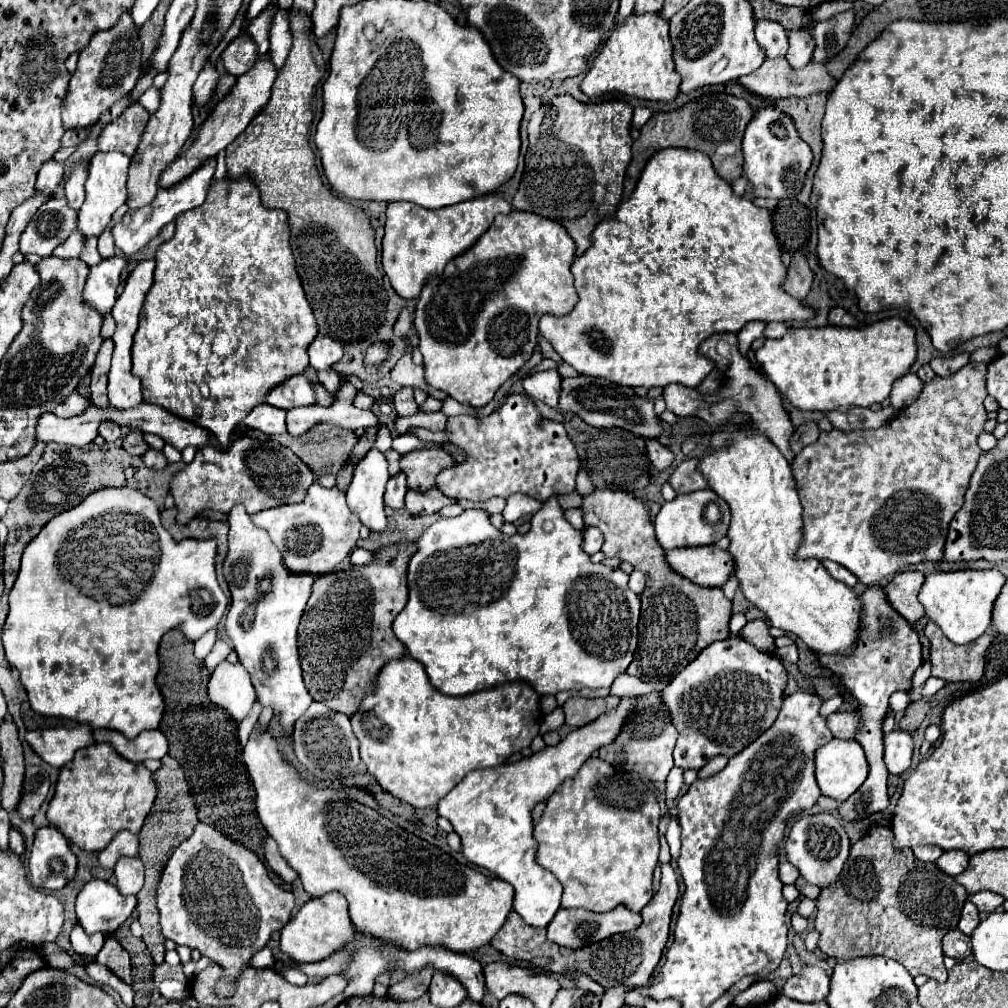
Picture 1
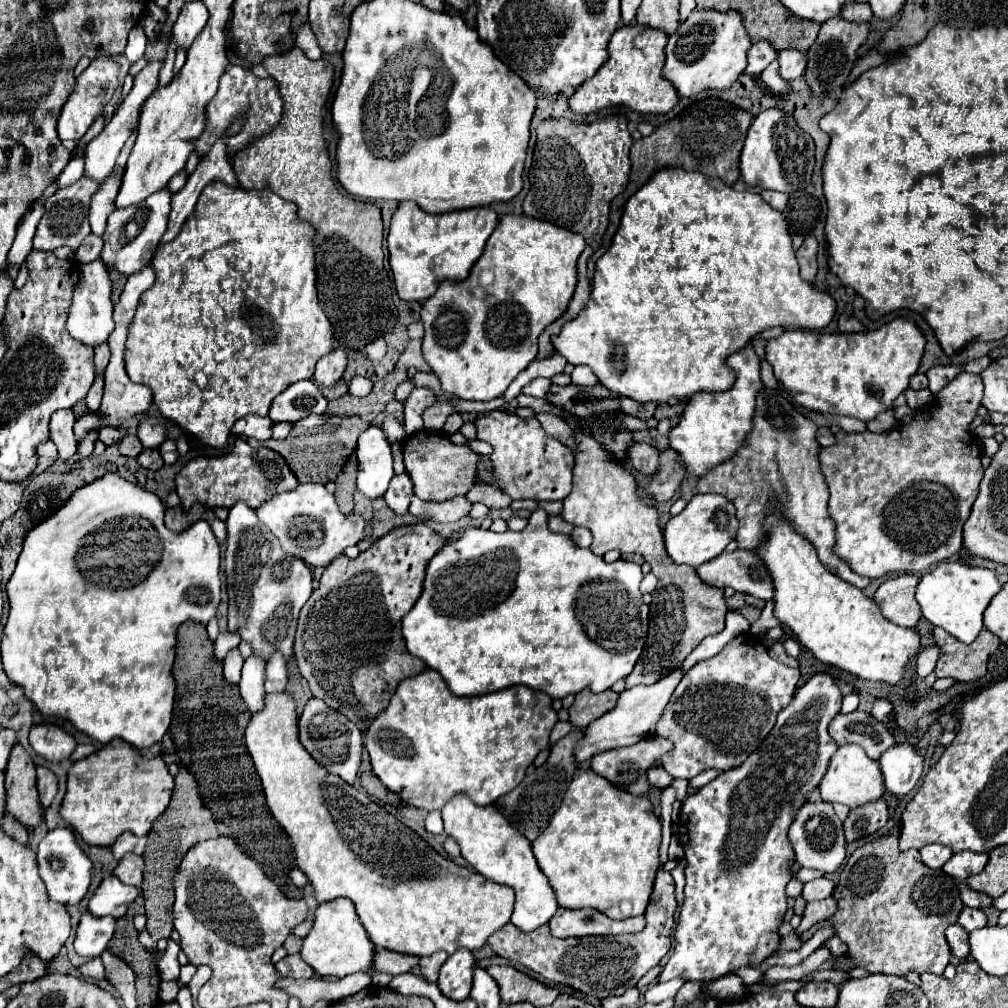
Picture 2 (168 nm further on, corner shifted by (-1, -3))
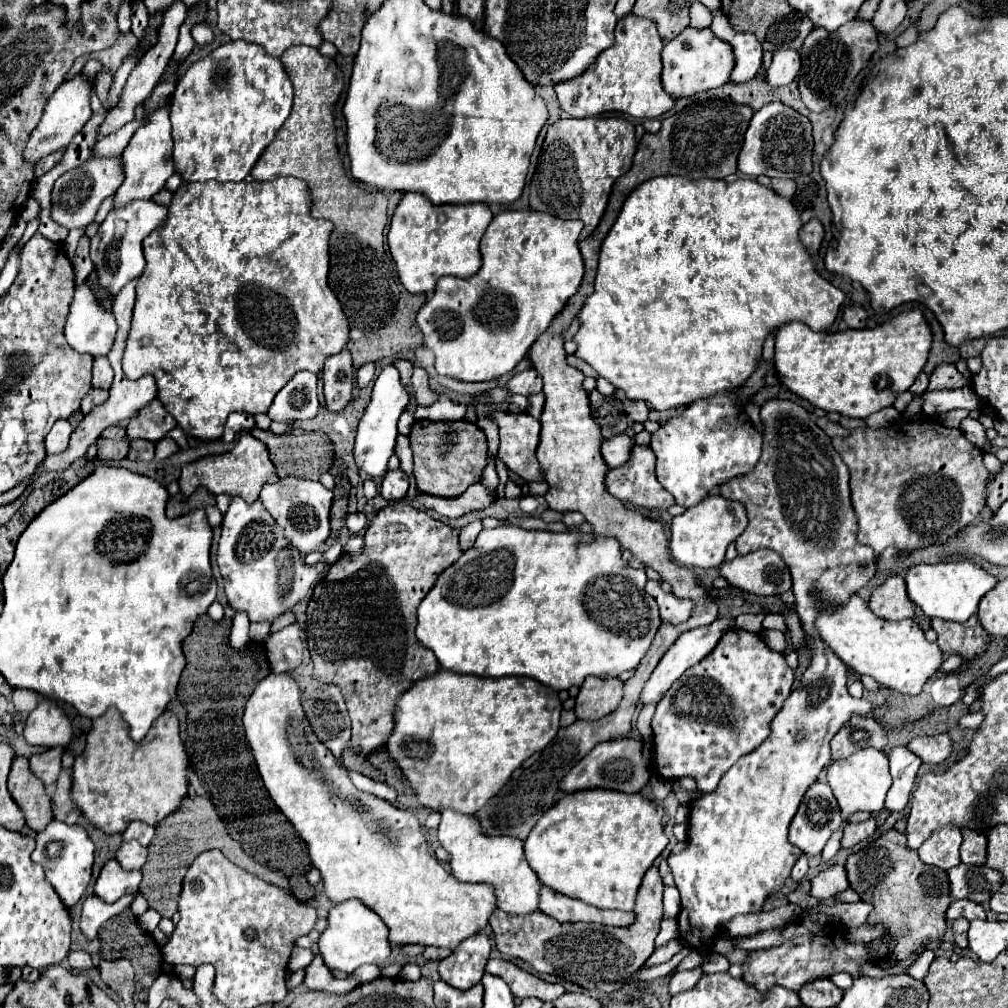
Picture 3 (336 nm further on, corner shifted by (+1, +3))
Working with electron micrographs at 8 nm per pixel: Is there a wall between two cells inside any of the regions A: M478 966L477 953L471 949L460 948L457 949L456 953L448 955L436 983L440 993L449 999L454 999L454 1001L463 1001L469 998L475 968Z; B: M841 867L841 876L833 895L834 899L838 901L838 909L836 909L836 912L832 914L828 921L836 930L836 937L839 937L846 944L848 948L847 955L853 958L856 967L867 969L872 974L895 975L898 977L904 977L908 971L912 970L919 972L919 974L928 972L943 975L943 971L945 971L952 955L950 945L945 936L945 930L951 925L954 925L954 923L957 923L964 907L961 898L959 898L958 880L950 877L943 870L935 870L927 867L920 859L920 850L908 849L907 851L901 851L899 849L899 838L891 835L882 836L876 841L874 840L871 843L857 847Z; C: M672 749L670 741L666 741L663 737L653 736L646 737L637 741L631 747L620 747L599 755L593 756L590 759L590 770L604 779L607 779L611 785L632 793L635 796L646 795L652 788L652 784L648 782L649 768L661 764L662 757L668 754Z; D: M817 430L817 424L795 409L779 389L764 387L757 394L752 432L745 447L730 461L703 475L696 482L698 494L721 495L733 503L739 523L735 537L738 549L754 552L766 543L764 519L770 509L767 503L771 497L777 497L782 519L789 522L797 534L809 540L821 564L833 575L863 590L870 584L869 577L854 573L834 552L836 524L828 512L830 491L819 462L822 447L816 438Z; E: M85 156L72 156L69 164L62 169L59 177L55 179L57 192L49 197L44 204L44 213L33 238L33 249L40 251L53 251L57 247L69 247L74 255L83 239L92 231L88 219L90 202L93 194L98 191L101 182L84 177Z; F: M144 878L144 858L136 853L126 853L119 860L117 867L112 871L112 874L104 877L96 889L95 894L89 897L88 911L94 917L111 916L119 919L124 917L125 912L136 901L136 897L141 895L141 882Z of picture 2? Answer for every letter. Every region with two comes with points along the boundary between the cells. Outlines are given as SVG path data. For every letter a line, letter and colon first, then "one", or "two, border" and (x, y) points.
A: one
B: one
C: one
D: one
E: two, border (83, 177), (70, 184), (58, 189)
F: two, border (112, 874), (126, 884), (139, 887)

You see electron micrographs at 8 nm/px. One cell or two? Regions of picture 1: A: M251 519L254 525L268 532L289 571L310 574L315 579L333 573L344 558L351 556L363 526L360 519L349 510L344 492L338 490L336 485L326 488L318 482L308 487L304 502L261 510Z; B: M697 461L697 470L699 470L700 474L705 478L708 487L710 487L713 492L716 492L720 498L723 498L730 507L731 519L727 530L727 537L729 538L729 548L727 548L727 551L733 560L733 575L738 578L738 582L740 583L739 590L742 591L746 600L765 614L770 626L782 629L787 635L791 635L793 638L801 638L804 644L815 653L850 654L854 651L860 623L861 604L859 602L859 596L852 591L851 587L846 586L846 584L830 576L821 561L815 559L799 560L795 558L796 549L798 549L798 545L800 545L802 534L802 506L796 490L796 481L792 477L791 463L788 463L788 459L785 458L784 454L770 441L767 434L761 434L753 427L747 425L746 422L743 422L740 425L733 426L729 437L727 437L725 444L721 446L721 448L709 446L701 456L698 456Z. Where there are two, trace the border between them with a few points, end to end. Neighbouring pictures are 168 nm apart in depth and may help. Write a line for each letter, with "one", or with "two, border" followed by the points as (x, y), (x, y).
A: one
B: one

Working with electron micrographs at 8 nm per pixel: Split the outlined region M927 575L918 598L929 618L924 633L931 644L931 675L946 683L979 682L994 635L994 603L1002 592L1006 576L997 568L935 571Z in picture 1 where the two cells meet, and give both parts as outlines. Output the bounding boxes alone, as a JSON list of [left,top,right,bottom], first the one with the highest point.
[[919,570,1006,645],[924,620,994,683]]

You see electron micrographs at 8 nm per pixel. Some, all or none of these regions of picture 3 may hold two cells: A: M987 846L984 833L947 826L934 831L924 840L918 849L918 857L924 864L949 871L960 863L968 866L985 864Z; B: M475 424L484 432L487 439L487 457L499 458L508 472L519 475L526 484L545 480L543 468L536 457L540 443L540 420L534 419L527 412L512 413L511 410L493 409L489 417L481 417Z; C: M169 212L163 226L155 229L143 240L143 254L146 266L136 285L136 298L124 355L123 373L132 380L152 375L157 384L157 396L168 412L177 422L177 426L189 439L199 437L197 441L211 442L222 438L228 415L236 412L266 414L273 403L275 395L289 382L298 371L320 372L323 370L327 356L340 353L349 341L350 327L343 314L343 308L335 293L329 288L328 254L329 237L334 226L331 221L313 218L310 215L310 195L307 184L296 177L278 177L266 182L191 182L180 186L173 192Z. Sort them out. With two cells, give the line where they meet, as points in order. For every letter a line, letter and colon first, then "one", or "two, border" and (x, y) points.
A: two, border (962, 830), (959, 846), (960, 862)
B: two, border (488, 417), (495, 423), (498, 430), (499, 442), (496, 457)
C: one

